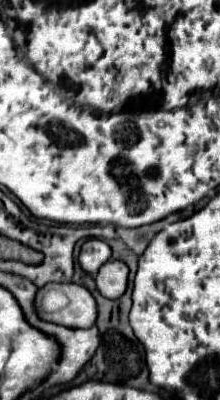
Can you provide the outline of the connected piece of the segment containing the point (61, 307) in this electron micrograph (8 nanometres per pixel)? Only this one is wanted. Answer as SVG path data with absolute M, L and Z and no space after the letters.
M50 283L38 289L34 305L42 319L72 329L90 329L98 319L92 293L76 283Z

